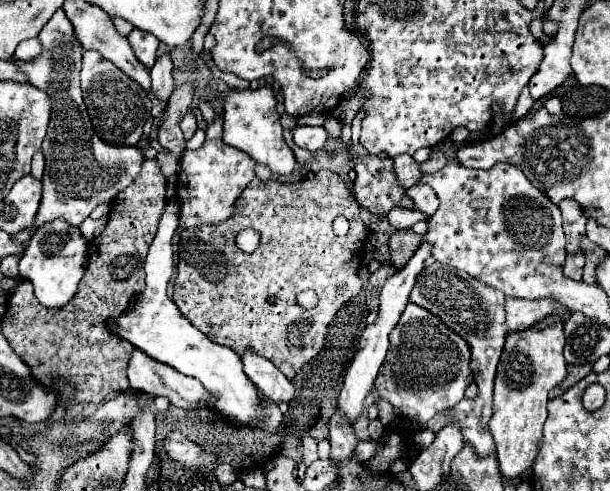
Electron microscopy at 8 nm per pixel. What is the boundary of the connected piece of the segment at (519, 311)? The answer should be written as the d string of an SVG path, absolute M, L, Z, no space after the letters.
M507 298L507 326L509 332L525 330L537 322L541 322L545 316L569 316L569 310L563 310L559 302L551 302L551 298L539 298L539 300L519 300L519 298Z

